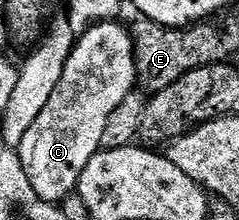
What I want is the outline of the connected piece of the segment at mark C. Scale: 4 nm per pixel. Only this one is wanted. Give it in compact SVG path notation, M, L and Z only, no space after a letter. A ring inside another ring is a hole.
M116 20L99 21L77 37L53 96L42 108L30 130L22 137L18 149L20 163L31 187L42 200L60 204L75 191L82 176L82 168L86 168L88 161L100 150L102 131L106 129L108 118L114 113L114 108L118 108L118 104L122 104L122 100L133 93L137 85L132 35L127 25L119 26L118 23Z

